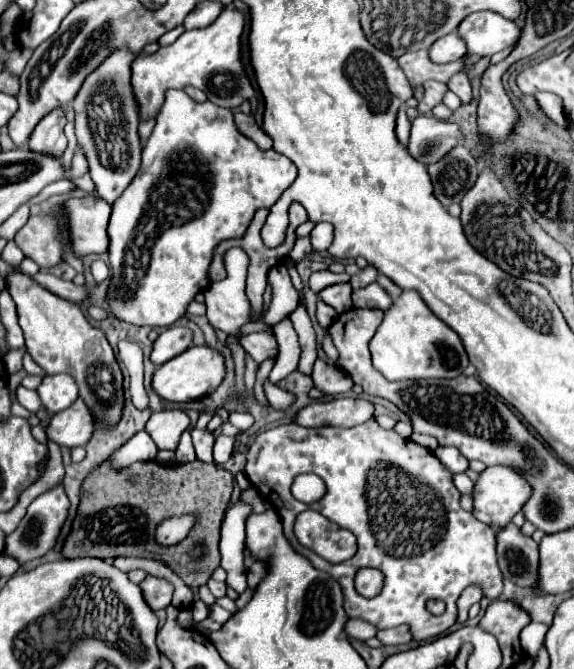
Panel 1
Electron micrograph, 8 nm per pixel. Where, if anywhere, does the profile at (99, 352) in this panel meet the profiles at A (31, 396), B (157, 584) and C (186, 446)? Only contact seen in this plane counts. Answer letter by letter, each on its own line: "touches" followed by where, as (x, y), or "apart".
A: apart
B: apart
C: apart

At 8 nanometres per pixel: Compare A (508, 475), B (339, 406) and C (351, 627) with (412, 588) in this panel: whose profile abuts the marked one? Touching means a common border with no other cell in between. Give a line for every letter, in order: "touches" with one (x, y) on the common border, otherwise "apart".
A: touches (482, 521)
B: touches (331, 425)
C: touches (366, 621)

